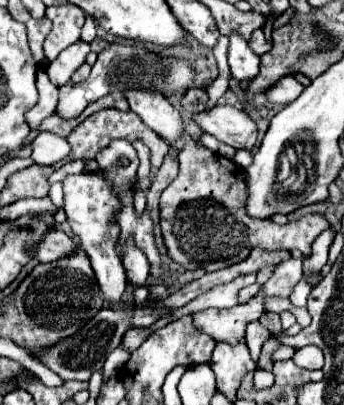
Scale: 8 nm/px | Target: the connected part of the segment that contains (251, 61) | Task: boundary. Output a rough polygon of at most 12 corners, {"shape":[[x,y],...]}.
{"shape":[[241,34],[229,36],[233,78],[251,82],[261,60]]}

